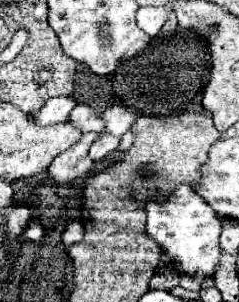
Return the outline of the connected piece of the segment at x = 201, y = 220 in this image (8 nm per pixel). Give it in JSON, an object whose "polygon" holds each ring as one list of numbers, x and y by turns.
{"polygon":[[180,184,166,196,164,202,148,200,146,204,148,222,146,232,156,244,170,256,176,270,188,274,196,282,204,282,214,274,214,266,220,258,220,220,216,218,214,210,196,194,190,186]]}

